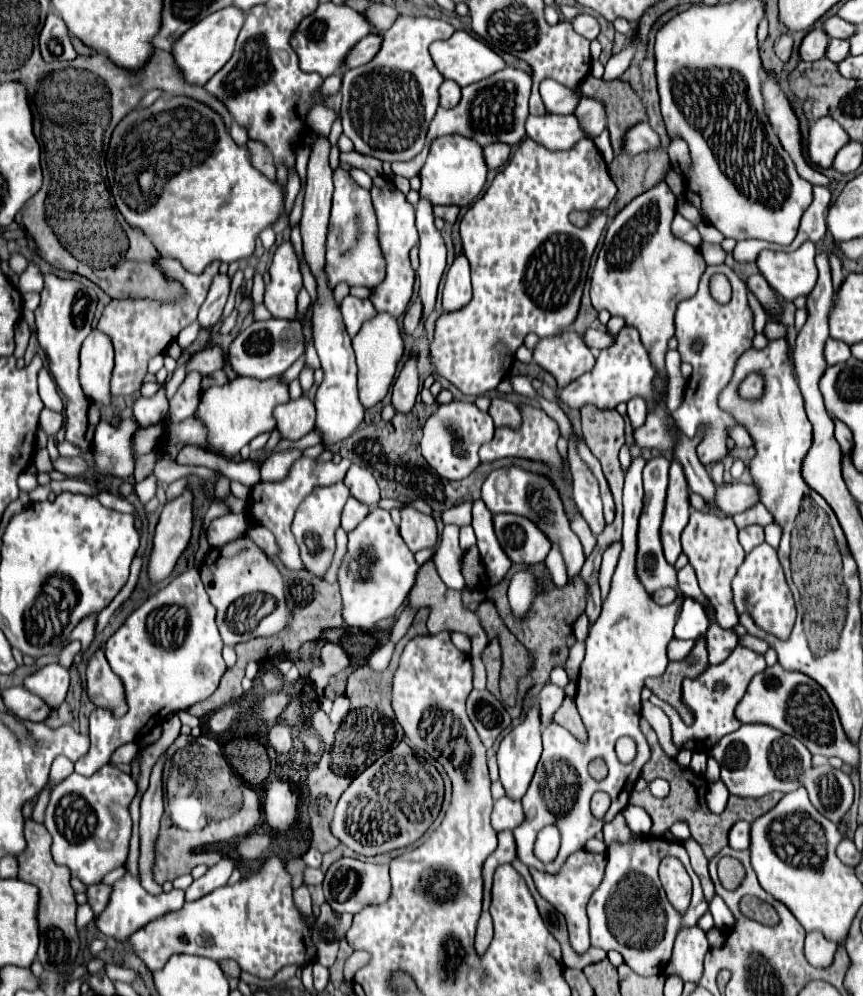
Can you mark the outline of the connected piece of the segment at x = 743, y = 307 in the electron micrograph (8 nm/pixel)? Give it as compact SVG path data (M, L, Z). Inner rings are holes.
M726 265L708 267L702 275L698 293L694 297L682 301L678 305L678 311L676 311L678 351L682 355L682 361L688 361L692 365L692 375L686 383L682 405L672 413L674 423L678 425L678 429L686 437L694 437L696 427L700 427L702 423L710 425L710 433L696 447L696 453L698 453L698 459L702 461L702 465L718 463L730 451L728 445L726 445L726 441L730 439L728 431L734 429L738 425L738 421L734 421L734 417L730 417L730 413L726 413L718 407L716 397L728 385L728 381L732 377L732 371L734 371L734 365L736 365L736 359L748 347L752 347L754 335L756 335L756 331L754 331L754 313L752 313L752 309L748 305L748 299L746 299L744 281ZM716 273L726 275L730 285L732 285L732 301L726 303L726 305L714 301L714 297L710 295L710 277L716 275ZM696 341L702 343L700 349L694 349Z

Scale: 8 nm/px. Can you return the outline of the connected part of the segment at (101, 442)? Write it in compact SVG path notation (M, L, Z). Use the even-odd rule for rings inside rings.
M122 419L118 427L100 421L94 431L94 467L114 477L128 477L134 471L130 437L140 425Z

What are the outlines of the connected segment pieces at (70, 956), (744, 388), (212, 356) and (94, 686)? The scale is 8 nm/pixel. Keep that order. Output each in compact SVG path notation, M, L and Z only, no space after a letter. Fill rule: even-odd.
M26 821L24 827L28 847L22 855L18 855L20 871L18 879L36 885L40 889L40 909L38 909L38 923L40 923L40 949L38 949L38 961L46 967L52 969L60 979L70 977L72 969L78 959L80 951L80 937L78 937L78 927L76 927L76 897L74 889L70 885L70 869L56 865L50 855L50 845L52 837L46 831L44 825L36 821Z
M758 373L748 375L738 387L738 395L742 399L760 399L762 393L764 393L764 377Z
M212 345L212 347L204 349L204 351L194 353L192 361L188 363L188 371L194 369L194 371L200 371L202 375L210 375L212 371L224 369L224 365L226 365L226 355L224 355L222 347Z
M98 649L86 663L86 693L88 699L114 717L126 715L126 697L120 677L110 669L104 651Z

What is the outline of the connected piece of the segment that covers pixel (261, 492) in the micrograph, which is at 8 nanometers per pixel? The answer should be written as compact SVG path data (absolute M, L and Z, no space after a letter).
M300 457L288 477L284 481L278 481L278 483L264 483L260 481L258 485L252 487L250 491L250 497L248 497L248 505L246 505L246 517L254 519L252 523L254 525L262 525L266 529L270 529L276 537L276 543L280 547L280 561L288 567L288 569L302 569L302 559L300 559L300 550L296 541L294 541L294 535L292 535L291 525L292 519L294 519L294 513L298 509L298 505L316 489L316 487L328 487L328 485L334 485L338 481L344 479L346 471L350 467L350 461L348 459L342 459L338 465L332 463L332 461L326 461L326 463L320 463L316 459L310 459L310 457Z

